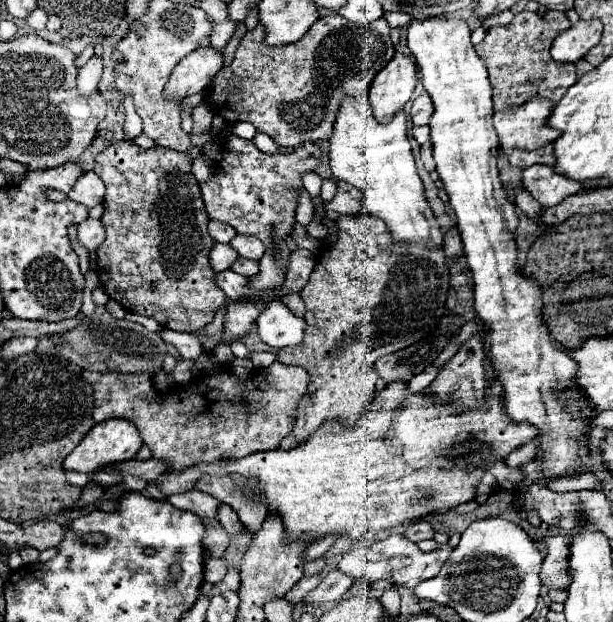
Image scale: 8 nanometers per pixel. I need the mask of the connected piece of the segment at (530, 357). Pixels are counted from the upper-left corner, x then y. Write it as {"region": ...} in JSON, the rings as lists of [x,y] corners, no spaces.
{"region":[[[429,17],[429,19],[413,19],[407,27],[409,49],[419,65],[421,79],[425,91],[431,95],[435,113],[431,117],[431,143],[433,157],[437,161],[437,173],[445,183],[445,191],[449,195],[451,207],[457,215],[457,227],[463,235],[463,249],[467,255],[467,263],[473,271],[475,279],[475,311],[487,323],[489,333],[485,341],[489,341],[491,349],[487,355],[487,363],[495,369],[499,381],[505,387],[505,411],[513,421],[529,421],[539,425],[539,441],[543,443],[543,451],[535,459],[547,477],[565,477],[571,471],[577,471],[579,465],[587,459],[587,435],[589,421],[597,413],[589,401],[585,401],[581,389],[575,383],[577,365],[573,359],[549,337],[549,331],[541,319],[543,293],[537,281],[523,277],[517,271],[517,247],[513,241],[513,231],[517,229],[515,205],[509,203],[507,191],[501,185],[497,171],[497,155],[499,155],[499,137],[493,129],[493,105],[491,105],[491,85],[487,79],[485,63],[477,57],[471,43],[471,29],[465,19],[455,17]]]}

